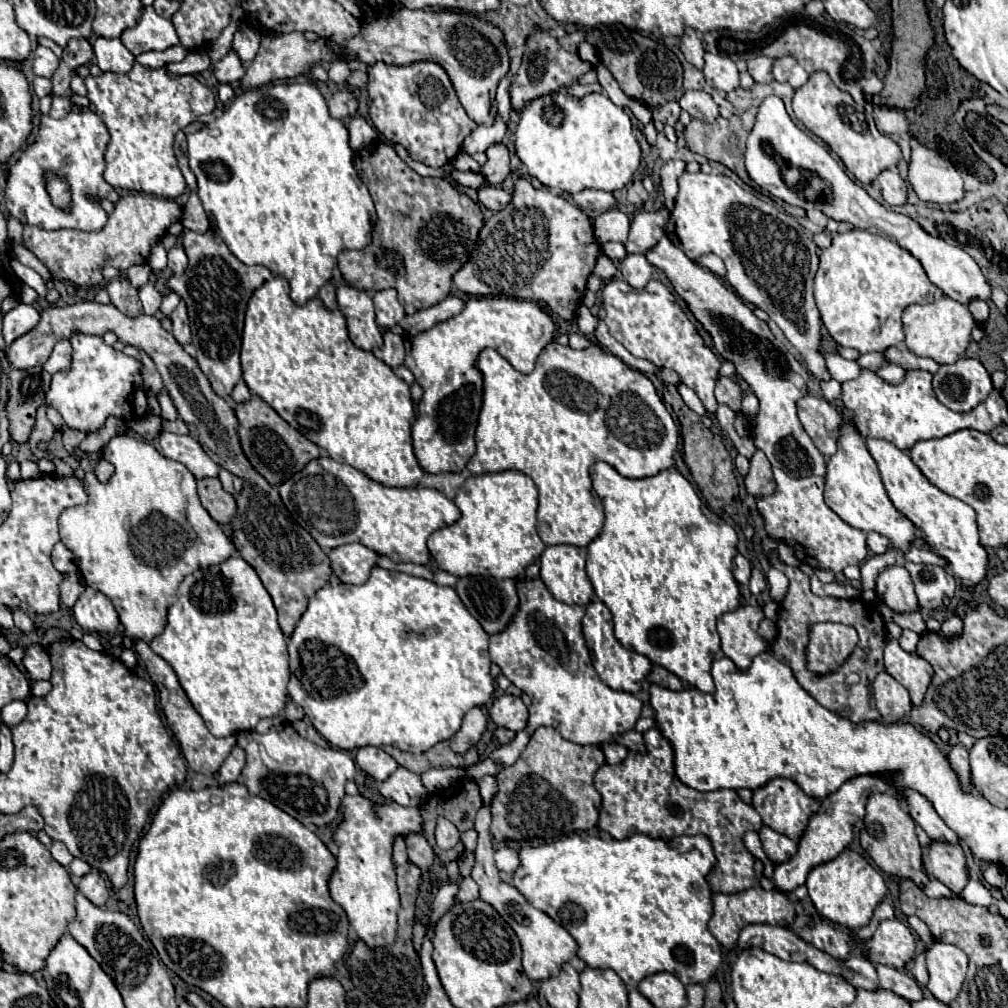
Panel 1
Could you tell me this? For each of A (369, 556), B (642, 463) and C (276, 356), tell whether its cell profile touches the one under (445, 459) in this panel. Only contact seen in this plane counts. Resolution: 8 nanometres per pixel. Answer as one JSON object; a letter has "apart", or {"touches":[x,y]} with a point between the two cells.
{"A":"apart","B":{"touches":[483,387]},"C":{"touches":[412,442]}}

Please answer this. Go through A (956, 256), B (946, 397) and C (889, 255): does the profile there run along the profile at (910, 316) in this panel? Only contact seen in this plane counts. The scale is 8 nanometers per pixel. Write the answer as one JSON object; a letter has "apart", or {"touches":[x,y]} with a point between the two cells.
{"A":{"touches":[955,300]},"B":{"touches":[954,362]},"C":{"touches":[902,314]}}

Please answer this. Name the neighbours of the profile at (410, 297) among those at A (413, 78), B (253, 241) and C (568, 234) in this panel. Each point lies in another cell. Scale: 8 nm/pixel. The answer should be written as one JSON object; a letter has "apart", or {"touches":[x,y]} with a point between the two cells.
{"A":{"touches":[386,140]},"B":{"touches":[374,207]},"C":{"touches":[469,255]}}

